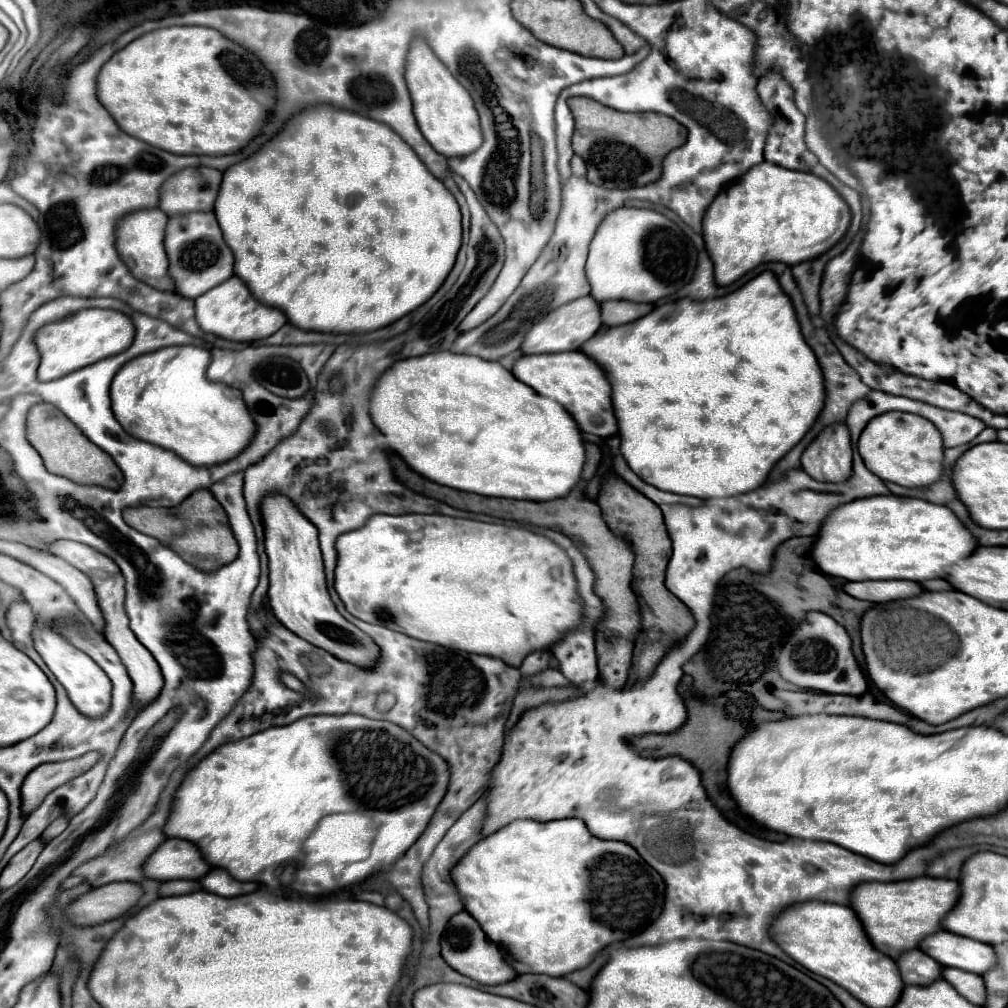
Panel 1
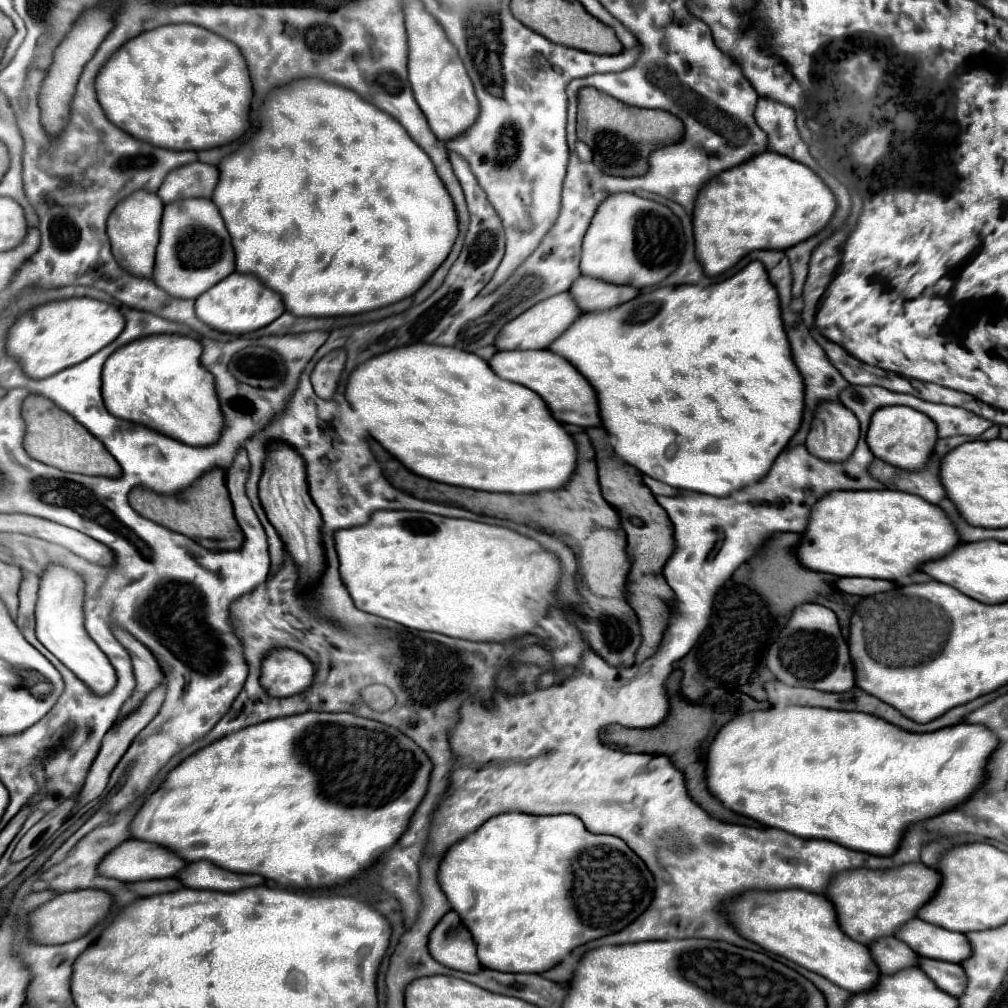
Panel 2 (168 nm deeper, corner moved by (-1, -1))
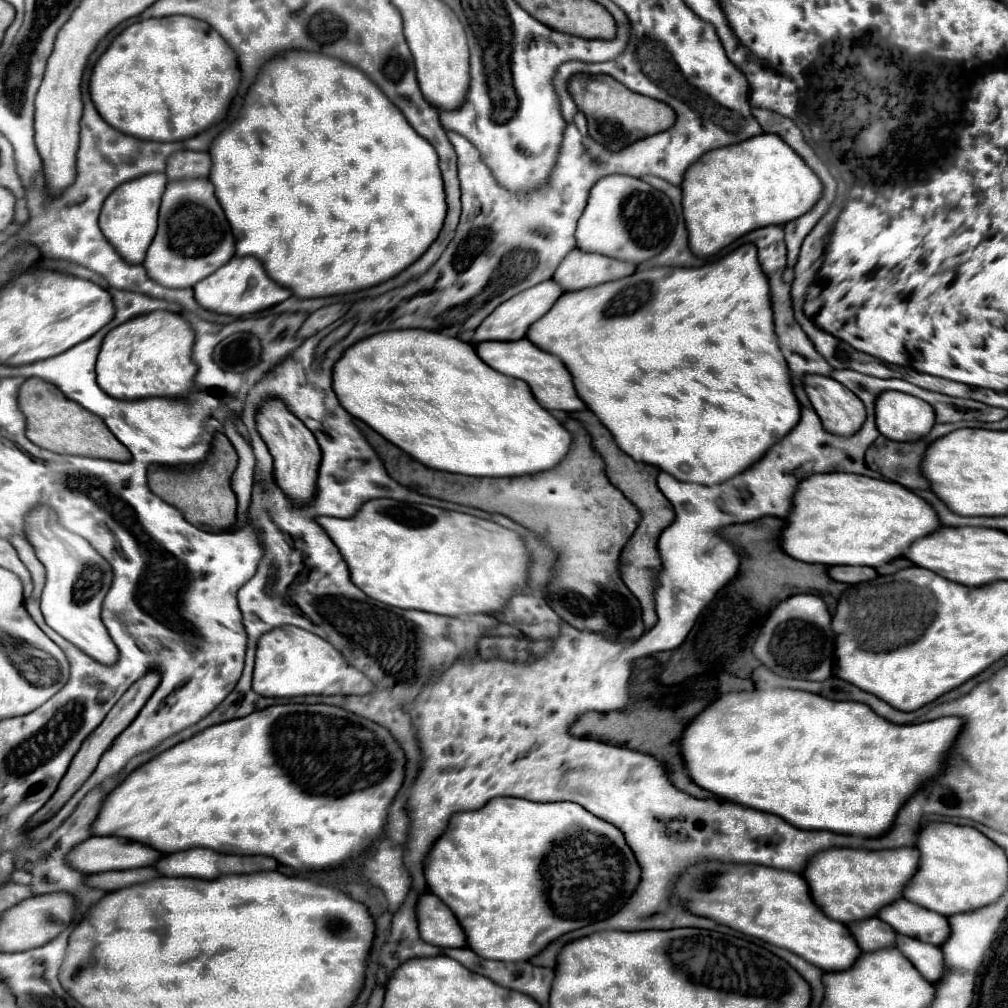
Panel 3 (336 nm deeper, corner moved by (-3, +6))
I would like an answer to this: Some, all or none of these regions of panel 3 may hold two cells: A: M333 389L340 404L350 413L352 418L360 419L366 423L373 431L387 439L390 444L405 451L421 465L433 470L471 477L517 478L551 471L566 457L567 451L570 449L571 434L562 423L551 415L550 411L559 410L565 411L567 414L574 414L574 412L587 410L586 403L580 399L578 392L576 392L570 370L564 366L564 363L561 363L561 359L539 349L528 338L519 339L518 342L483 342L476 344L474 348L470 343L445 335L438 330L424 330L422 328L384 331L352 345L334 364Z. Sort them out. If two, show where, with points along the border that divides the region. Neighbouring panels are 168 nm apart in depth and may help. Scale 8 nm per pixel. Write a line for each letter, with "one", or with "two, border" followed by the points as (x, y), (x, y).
A: two, border (475, 347), (475, 352), (487, 365), (524, 381), (533, 397), (549, 412)

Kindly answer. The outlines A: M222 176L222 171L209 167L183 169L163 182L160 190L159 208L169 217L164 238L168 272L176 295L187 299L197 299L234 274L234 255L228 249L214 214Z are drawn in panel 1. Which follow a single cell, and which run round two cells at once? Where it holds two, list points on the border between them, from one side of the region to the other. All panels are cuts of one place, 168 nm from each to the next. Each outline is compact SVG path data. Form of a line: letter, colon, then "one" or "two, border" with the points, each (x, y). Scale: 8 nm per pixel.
A: two, border (213, 212), (193, 211), (169, 217)

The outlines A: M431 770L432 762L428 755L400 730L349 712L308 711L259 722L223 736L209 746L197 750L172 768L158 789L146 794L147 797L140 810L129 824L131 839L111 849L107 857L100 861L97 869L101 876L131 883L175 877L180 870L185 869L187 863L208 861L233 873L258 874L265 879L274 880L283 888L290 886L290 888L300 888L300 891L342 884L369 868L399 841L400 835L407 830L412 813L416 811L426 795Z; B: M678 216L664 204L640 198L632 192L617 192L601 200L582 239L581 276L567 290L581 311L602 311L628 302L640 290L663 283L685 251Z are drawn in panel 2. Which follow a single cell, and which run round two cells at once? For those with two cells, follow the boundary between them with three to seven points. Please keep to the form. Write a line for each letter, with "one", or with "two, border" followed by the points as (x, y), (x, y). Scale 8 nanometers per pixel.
A: two, border (131, 839), (155, 842), (173, 851), (186, 863)
B: two, border (581, 274), (599, 277), (613, 284), (634, 285), (639, 290)

